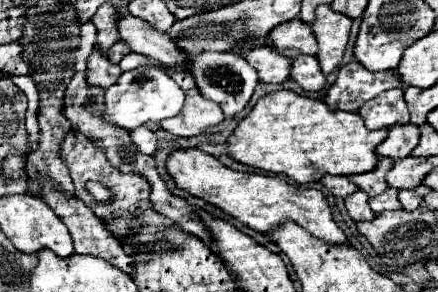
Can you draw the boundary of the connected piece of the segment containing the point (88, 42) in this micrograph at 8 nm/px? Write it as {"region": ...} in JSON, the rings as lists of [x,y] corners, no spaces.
{"region":[[[87,21],[81,25],[81,43],[79,43],[79,49],[77,49],[77,57],[75,57],[75,67],[77,71],[83,71],[87,69],[87,59],[95,47],[95,39],[97,39],[97,29],[95,29],[95,23],[93,21]]]}

